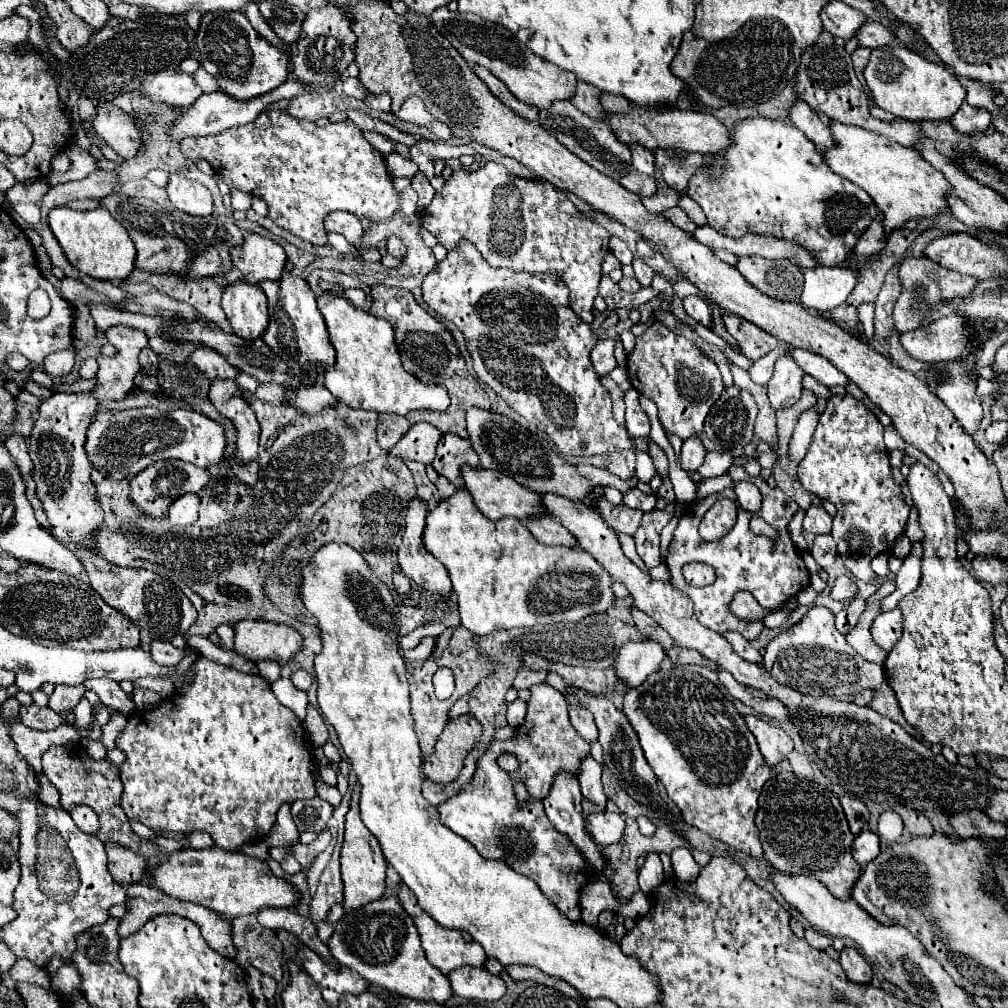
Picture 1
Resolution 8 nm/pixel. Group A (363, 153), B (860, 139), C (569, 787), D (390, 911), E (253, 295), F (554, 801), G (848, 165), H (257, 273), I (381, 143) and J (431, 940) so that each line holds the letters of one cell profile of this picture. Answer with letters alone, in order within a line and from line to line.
A
B G
C F
D
E
H
I
J

